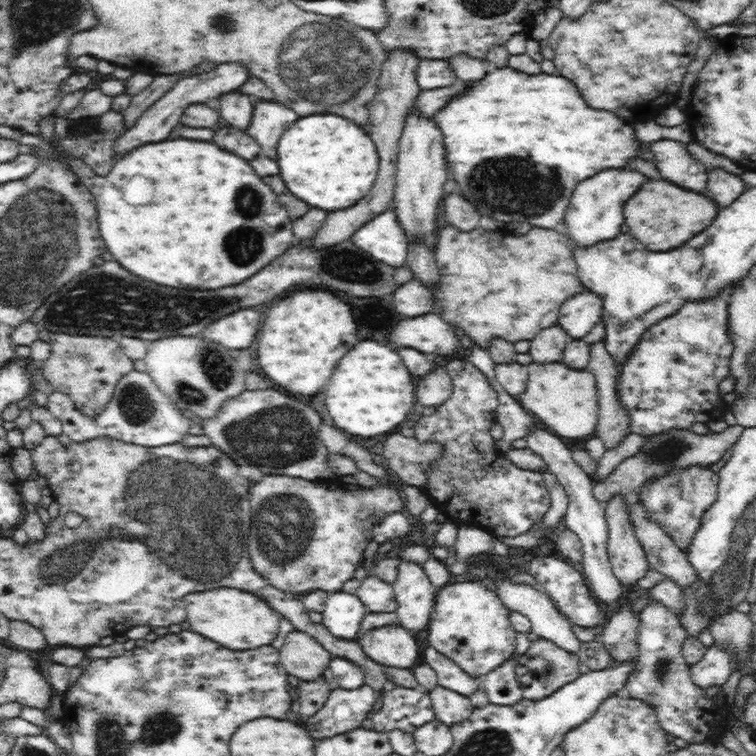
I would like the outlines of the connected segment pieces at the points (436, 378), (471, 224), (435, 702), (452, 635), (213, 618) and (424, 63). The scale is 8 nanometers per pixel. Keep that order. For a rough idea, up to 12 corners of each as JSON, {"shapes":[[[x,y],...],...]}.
{"shapes":[[[444,366],[416,379],[417,408],[439,407],[452,394]],[[458,191],[446,195],[444,216],[462,232],[480,227],[481,214]],[[440,685],[428,692],[435,718],[455,725],[475,707],[466,695]],[[438,589],[428,646],[483,678],[516,650],[500,597]],[[252,590],[188,594],[185,626],[228,649],[270,645],[281,616]],[[422,59],[416,73],[421,90],[452,86],[448,59]]]}

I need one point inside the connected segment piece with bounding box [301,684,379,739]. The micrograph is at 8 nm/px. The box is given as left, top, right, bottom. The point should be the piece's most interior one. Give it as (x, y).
(345, 710)

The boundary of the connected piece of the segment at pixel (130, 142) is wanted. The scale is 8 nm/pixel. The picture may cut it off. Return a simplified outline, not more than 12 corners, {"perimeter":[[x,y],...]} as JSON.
{"perimeter":[[246,66],[182,78],[114,143],[117,158],[166,140],[188,104],[237,90]]}

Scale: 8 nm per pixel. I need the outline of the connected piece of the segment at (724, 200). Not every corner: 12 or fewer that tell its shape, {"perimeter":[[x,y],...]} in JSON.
{"perimeter":[[710,170],[704,192],[720,207],[748,188],[740,175]]}

